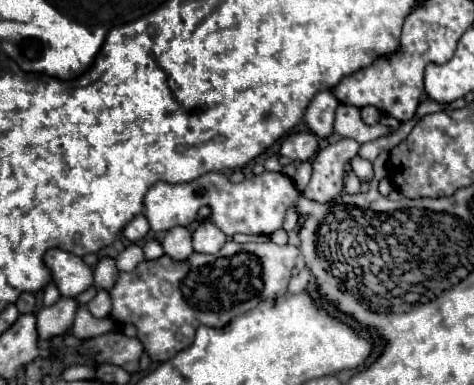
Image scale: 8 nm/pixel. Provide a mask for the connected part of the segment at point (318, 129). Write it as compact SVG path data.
M320 91L308 105L304 121L318 137L328 139L334 135L334 113L338 105L340 101L330 91Z

